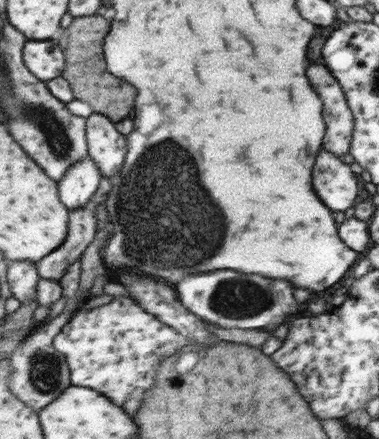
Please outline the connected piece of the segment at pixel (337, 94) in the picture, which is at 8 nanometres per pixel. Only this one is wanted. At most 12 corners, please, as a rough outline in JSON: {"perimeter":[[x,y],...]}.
{"perimeter":[[310,65],[310,83],[326,103],[326,151],[343,156],[353,115],[344,92],[322,65]]}

